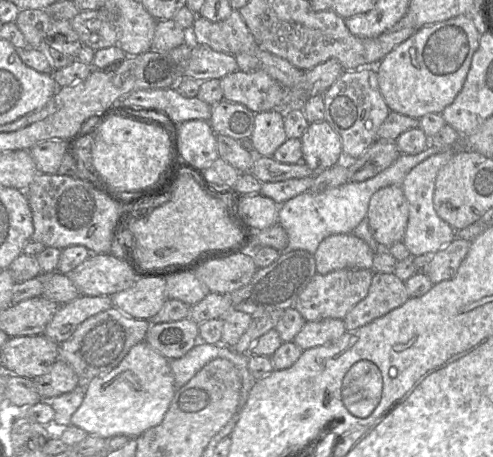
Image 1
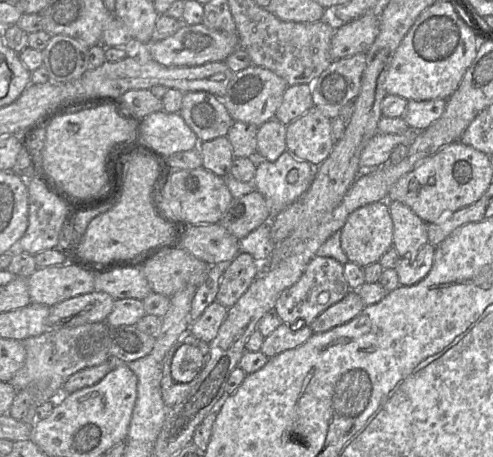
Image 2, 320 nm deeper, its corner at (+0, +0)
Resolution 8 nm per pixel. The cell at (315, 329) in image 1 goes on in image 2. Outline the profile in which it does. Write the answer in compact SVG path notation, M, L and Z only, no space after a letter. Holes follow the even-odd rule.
M281 323L264 339L260 351L271 358L285 350L304 344L313 333L310 325L291 327L289 324Z

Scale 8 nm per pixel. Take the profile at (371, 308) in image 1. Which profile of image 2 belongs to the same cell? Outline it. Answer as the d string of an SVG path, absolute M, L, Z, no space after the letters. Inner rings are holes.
M350 290L340 301L331 305L310 324L314 333L324 332L342 325L360 314L364 302L355 290Z

